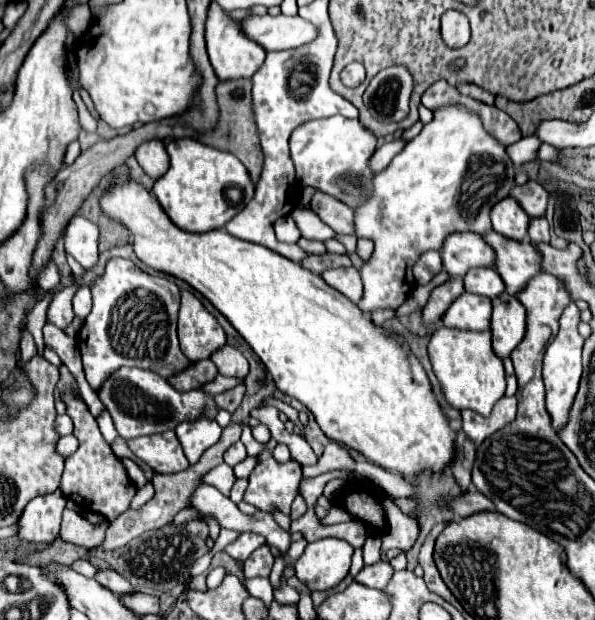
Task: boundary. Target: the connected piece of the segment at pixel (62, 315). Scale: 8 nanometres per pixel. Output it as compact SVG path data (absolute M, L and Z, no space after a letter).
M76 286L64 288L62 292L54 294L48 312L46 312L46 320L54 326L58 326L60 330L66 330L72 320L74 320L74 312L72 312L72 296L76 292Z

